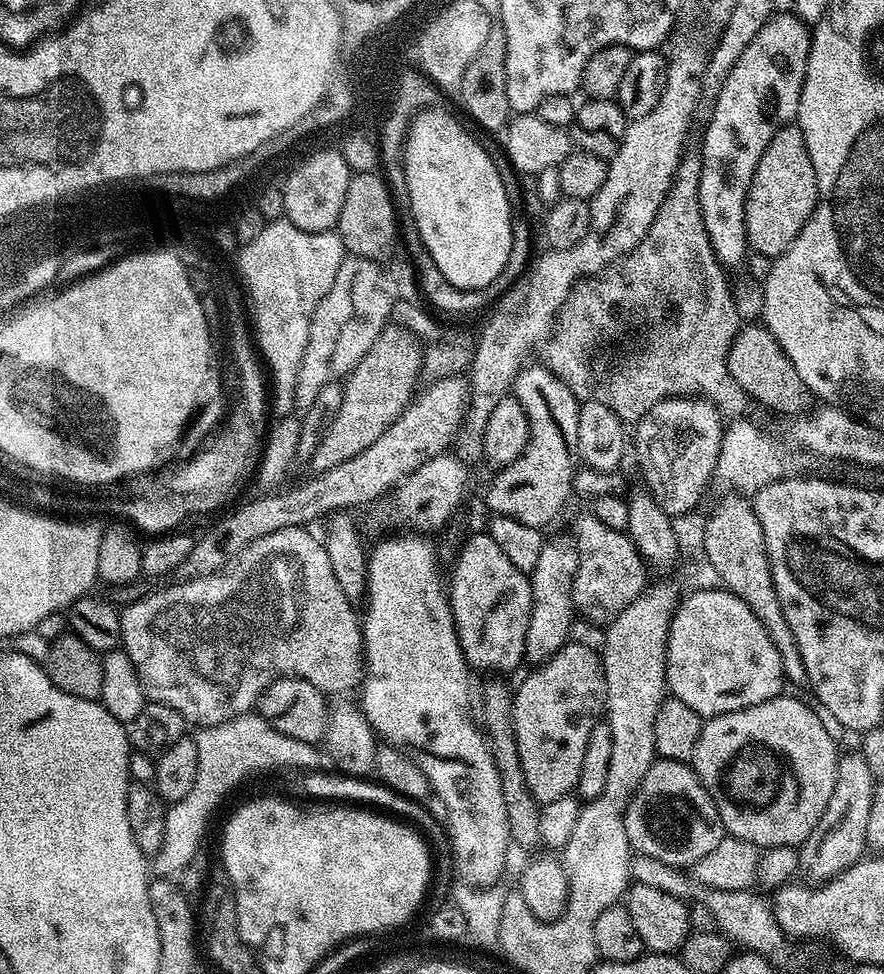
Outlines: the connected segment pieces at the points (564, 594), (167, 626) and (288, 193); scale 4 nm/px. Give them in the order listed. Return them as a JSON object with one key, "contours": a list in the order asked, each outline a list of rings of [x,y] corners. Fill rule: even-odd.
{"contours":[[[[545,539],[542,554],[538,558],[538,566],[531,572],[532,609],[530,622],[526,626],[526,646],[524,654],[527,663],[532,666],[545,664],[550,657],[558,654],[564,644],[569,643],[572,632],[572,580],[580,565],[580,555],[567,539]]],[[[307,527],[287,528],[278,530],[274,534],[266,534],[266,538],[258,538],[250,547],[245,548],[235,560],[226,565],[222,570],[214,574],[206,574],[202,578],[172,582],[169,588],[161,592],[152,592],[141,600],[136,600],[127,609],[120,613],[122,622],[123,651],[127,652],[130,662],[138,670],[138,678],[144,687],[144,695],[151,703],[168,704],[178,714],[182,714],[189,725],[213,728],[215,724],[221,724],[227,720],[233,720],[239,716],[249,715],[259,705],[260,697],[276,683],[286,676],[297,676],[306,682],[310,682],[317,690],[325,694],[331,692],[348,692],[359,689],[364,679],[364,633],[362,620],[355,612],[353,601],[342,594],[338,581],[334,578],[334,570],[330,567],[330,558],[326,554],[323,543],[316,540],[308,533]]],[[[328,148],[308,156],[282,184],[284,194],[284,216],[294,226],[307,232],[330,232],[335,229],[342,214],[342,202],[346,202],[348,185],[348,163],[343,151]]]]}

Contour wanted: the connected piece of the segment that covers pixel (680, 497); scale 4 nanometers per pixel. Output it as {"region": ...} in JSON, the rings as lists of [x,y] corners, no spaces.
{"region":[[[671,396],[669,400],[658,402],[641,420],[635,421],[636,460],[640,463],[643,487],[658,502],[658,506],[670,517],[684,516],[700,500],[704,487],[714,480],[716,459],[720,453],[720,439],[726,429],[725,421],[709,400],[695,396]]]}

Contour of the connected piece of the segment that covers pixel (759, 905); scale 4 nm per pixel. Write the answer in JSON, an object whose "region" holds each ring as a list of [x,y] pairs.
{"region":[[[638,854],[629,863],[629,873],[635,883],[651,886],[654,890],[665,891],[671,897],[689,903],[700,903],[707,906],[714,916],[717,929],[734,944],[740,944],[743,949],[757,952],[769,958],[776,955],[786,947],[786,937],[781,928],[772,918],[772,905],[763,895],[755,896],[755,891],[726,891],[714,890],[704,887],[689,876],[683,869],[669,866],[656,858]]]}

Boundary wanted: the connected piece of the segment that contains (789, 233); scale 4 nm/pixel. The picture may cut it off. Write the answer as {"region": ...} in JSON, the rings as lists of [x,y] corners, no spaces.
{"region":[[[781,125],[763,151],[751,179],[744,207],[749,249],[773,260],[791,246],[817,206],[817,172],[799,125]]]}

